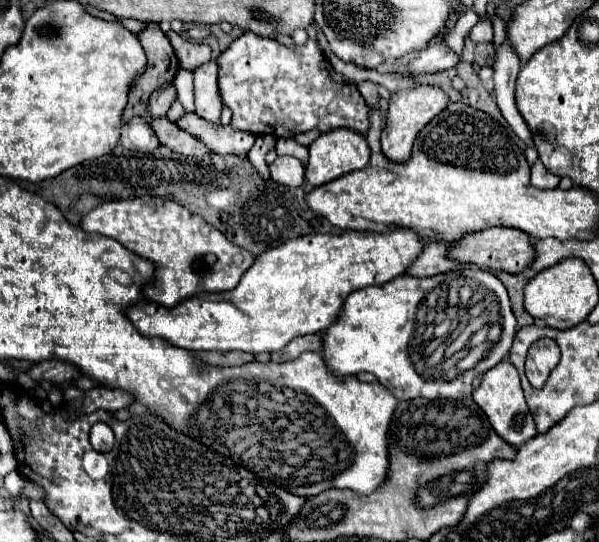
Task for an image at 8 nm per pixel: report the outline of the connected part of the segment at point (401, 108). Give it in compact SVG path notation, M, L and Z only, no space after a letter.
M423 84L423 86L413 86L409 90L397 90L389 96L389 110L387 110L387 126L381 134L381 148L387 158L393 162L405 162L411 156L411 146L419 130L431 122L441 110L445 110L449 102L449 96L443 92L441 86L435 84Z

